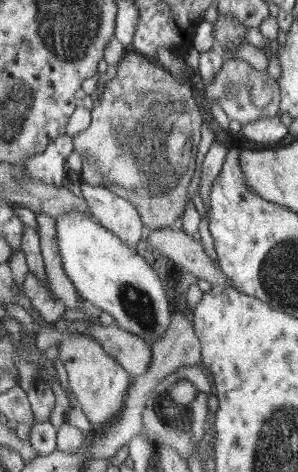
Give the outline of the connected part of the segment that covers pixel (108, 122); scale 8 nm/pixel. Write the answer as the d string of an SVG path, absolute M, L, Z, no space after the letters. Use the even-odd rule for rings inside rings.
M104 89L100 96L100 108L92 109L92 126L86 131L76 135L76 146L80 146L80 154L88 158L88 164L84 164L84 170L81 171L81 180L90 184L96 182L96 186L106 187L107 190L114 192L116 195L131 202L136 202L140 214L143 214L144 224L148 225L150 230L163 229L164 227L176 227L178 218L183 214L188 204L188 190L192 188L192 178L196 178L196 166L200 166L200 142L204 142L204 106L200 106L200 98L196 98L196 90L192 90L194 96L190 96L190 102L182 102L176 98L172 92L156 92L156 90L132 90L122 96L112 96L108 89Z

